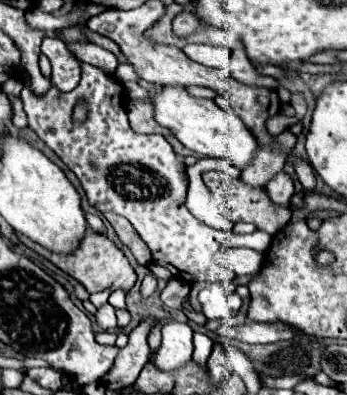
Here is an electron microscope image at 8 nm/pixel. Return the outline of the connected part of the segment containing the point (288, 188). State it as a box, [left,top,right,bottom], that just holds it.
[266,172,295,207]

